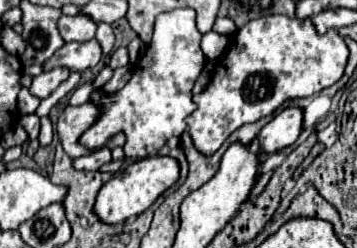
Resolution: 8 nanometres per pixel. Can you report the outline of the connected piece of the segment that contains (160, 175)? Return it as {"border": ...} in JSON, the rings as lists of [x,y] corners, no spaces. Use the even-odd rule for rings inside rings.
{"border":[[[151,156],[133,162],[125,170],[117,172],[107,184],[97,194],[95,202],[95,214],[107,222],[107,224],[117,224],[125,222],[131,216],[137,216],[145,212],[167,188],[171,188],[179,180],[179,162],[171,156]]]}

